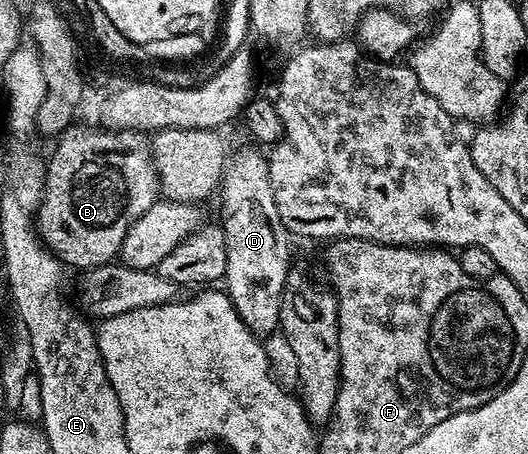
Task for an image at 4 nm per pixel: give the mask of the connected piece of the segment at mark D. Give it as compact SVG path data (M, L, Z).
M253 149L239 152L234 159L232 156L222 176L220 195L221 226L227 242L225 291L249 330L264 335L280 324L282 291L291 266L291 237L275 205L268 158Z

